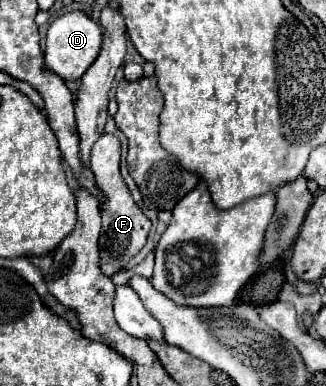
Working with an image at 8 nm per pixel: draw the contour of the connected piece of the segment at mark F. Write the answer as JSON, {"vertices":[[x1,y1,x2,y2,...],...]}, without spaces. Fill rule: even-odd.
{"vertices":[[102,135,94,147,92,147,92,161,90,167,94,171,94,179,98,189,104,195,102,201,102,233,98,239,100,249,100,271,106,277,112,277,114,273,126,269,130,261,140,253,140,249,146,245,146,237,150,231,150,219,142,213,142,209,134,203,130,189,126,187,122,175,120,175,120,141,116,135]]}

